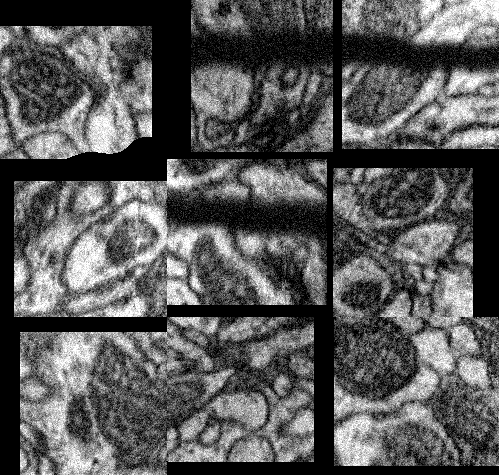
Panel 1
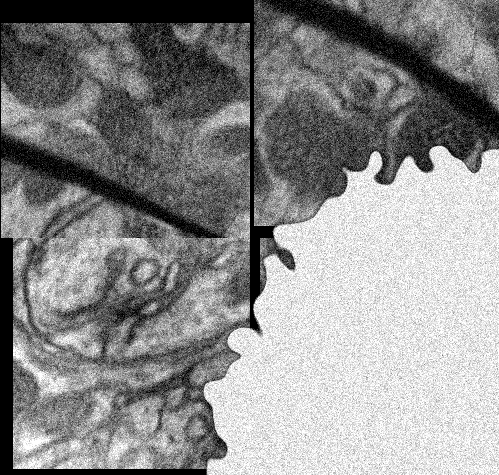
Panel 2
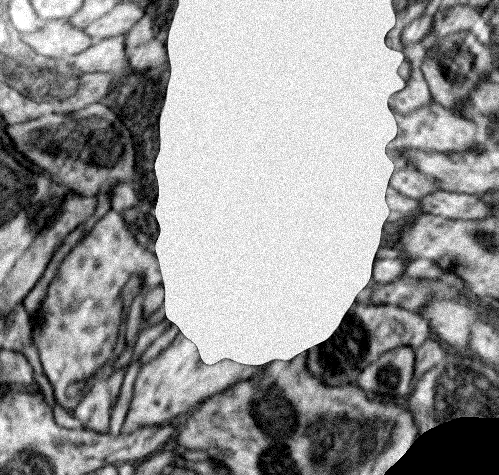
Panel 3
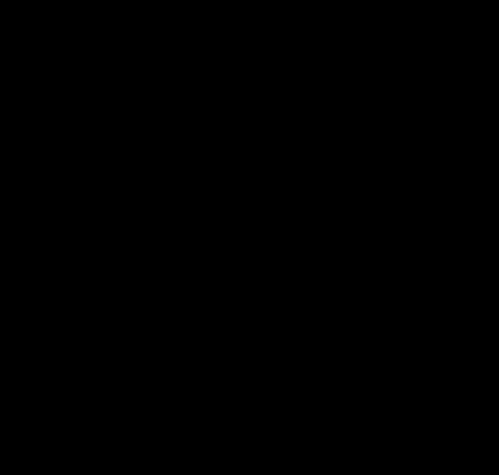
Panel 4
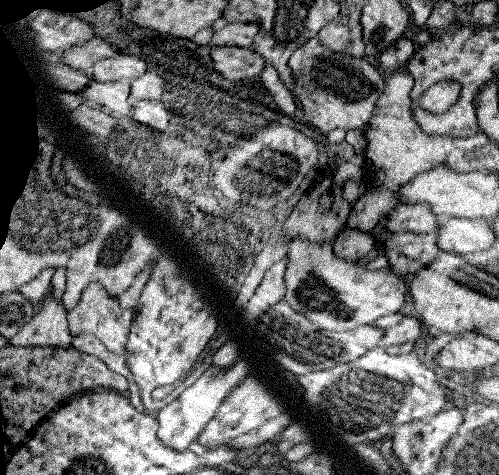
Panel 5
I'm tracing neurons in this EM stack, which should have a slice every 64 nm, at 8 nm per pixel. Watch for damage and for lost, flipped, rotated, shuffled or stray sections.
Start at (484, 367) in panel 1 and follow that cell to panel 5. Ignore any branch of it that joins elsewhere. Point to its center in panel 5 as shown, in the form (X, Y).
(152, 113)

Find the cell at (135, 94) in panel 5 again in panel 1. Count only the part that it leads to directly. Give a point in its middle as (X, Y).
(463, 339)

